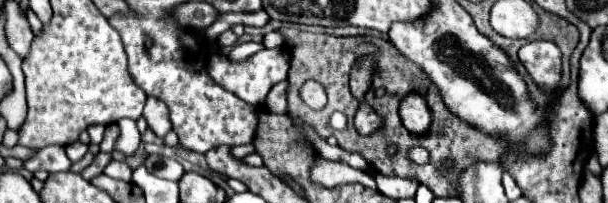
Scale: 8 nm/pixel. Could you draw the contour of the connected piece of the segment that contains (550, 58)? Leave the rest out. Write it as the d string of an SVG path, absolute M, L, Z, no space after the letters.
M531 41L517 53L529 77L539 89L553 93L561 83L561 51L551 41Z

